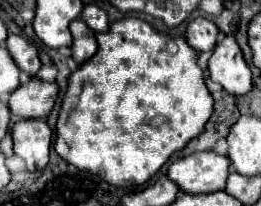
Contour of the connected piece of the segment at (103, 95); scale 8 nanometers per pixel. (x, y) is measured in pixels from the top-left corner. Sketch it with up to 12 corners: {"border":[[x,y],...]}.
{"border":[[138,17],[68,77],[54,149],[114,187],[204,131],[198,53]]}

